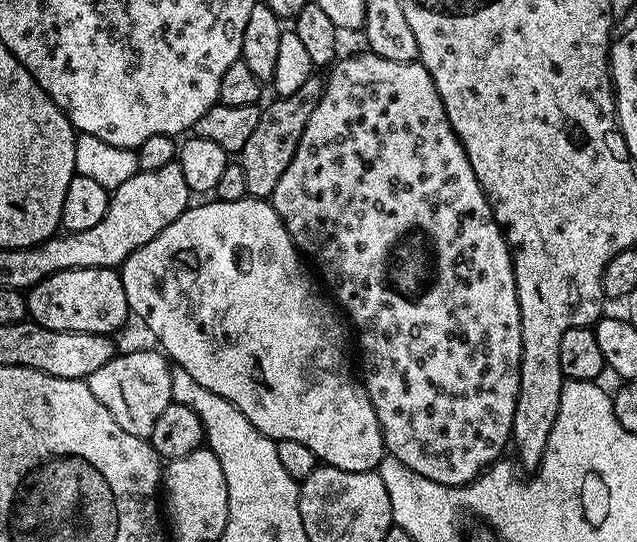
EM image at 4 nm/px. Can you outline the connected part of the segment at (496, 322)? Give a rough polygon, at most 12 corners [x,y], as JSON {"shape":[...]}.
{"shape":[[429,70],[326,77],[269,202],[384,449],[512,443],[511,249]]}

